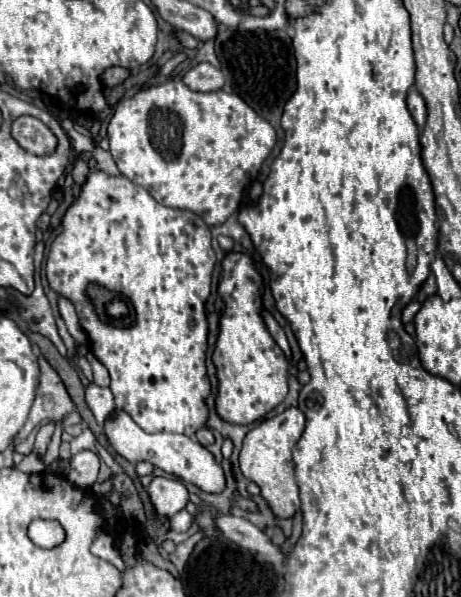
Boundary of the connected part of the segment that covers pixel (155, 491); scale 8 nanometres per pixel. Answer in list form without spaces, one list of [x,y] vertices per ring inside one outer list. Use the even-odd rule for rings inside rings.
[[[153,478],[145,490],[157,514],[175,514],[189,502],[189,492],[177,478]]]

